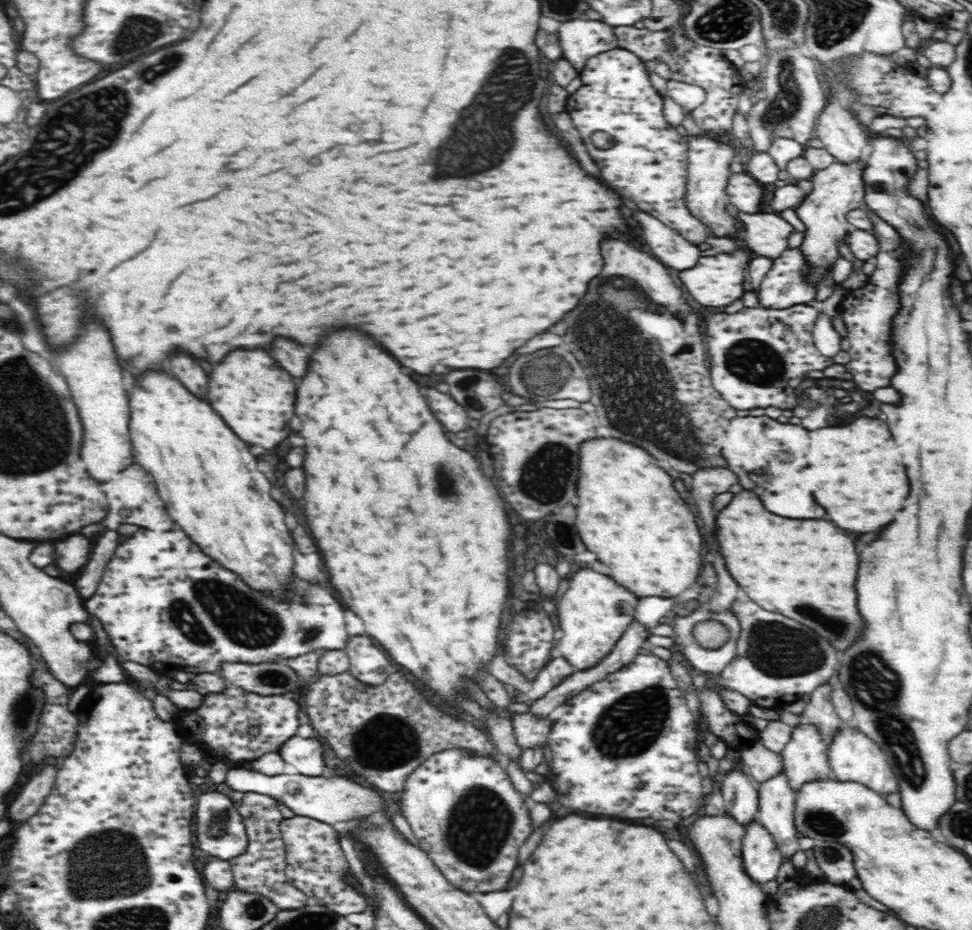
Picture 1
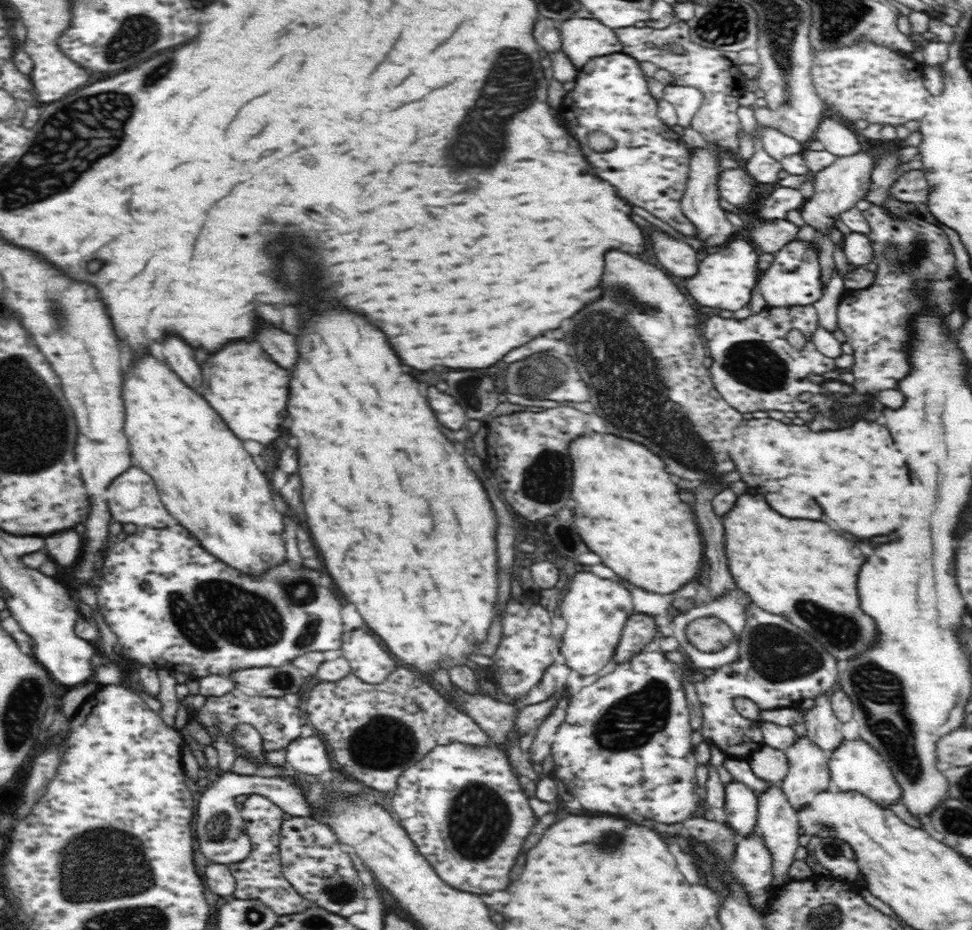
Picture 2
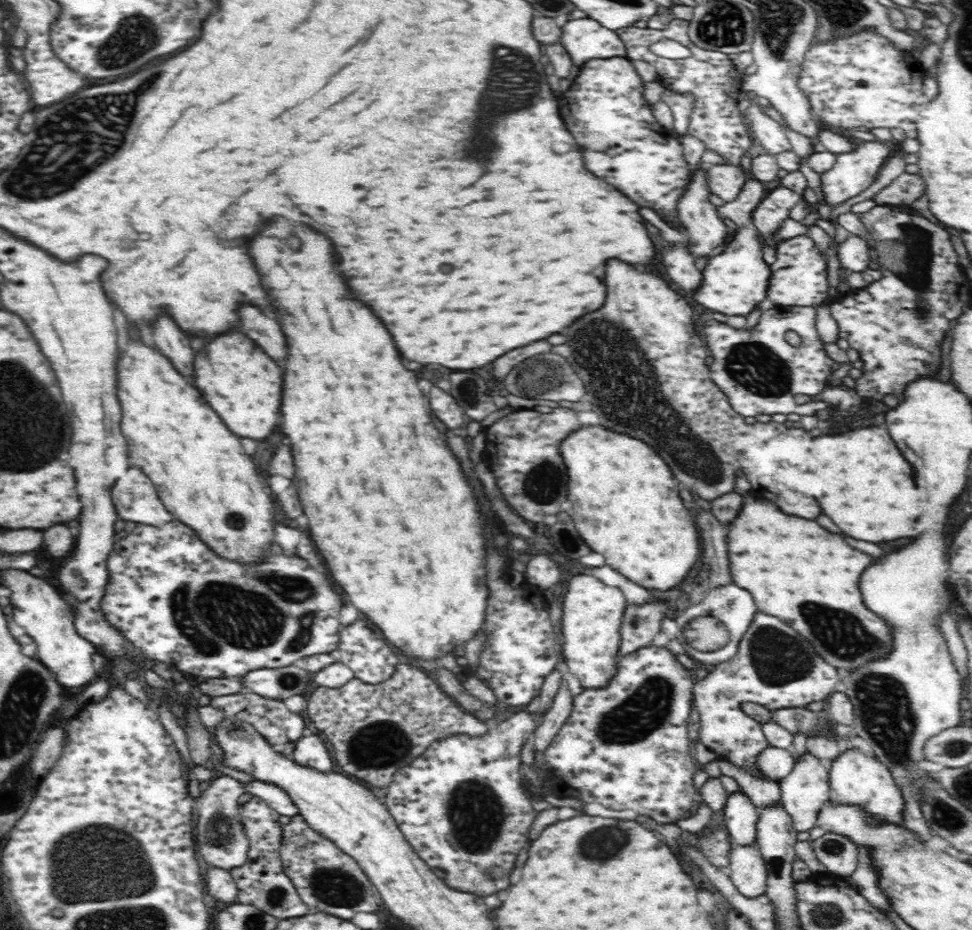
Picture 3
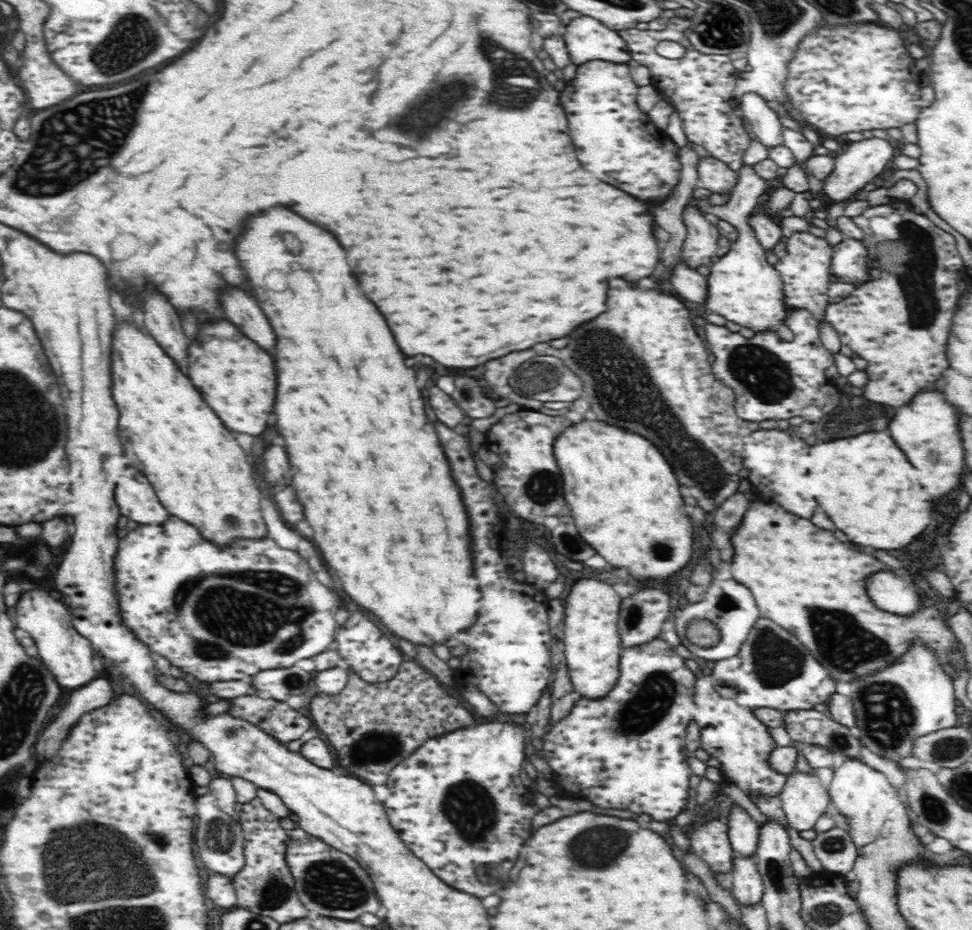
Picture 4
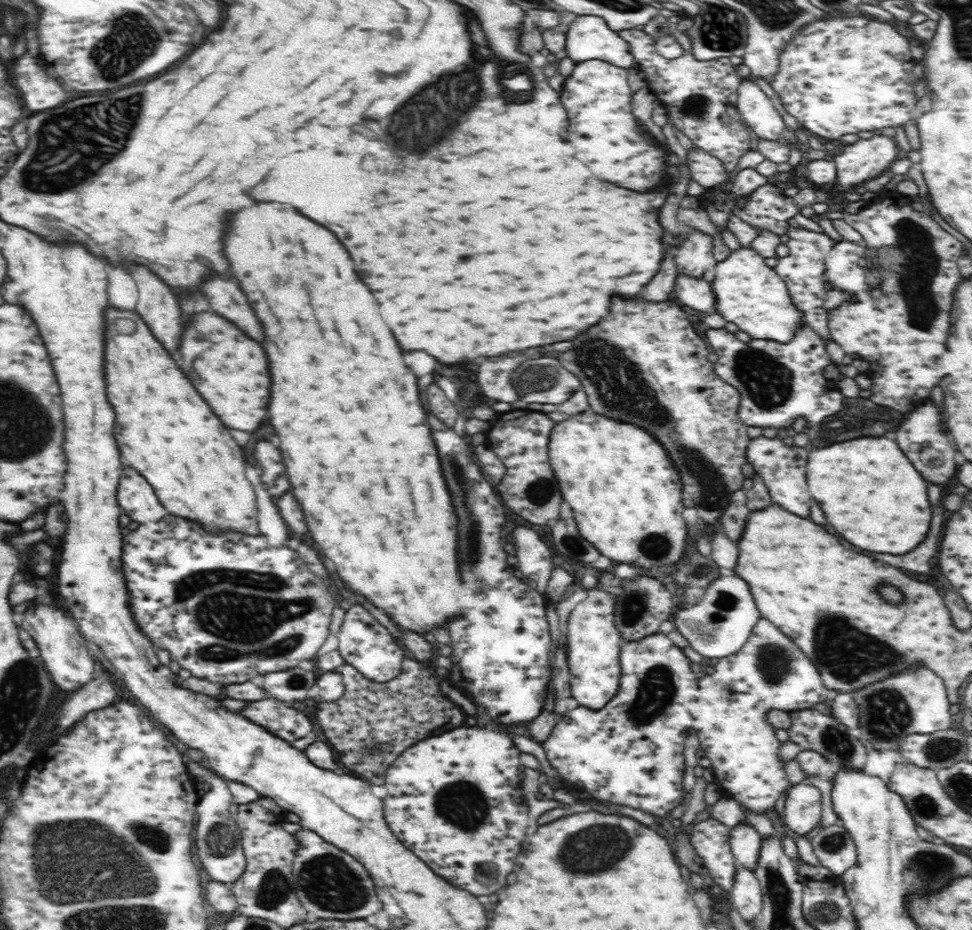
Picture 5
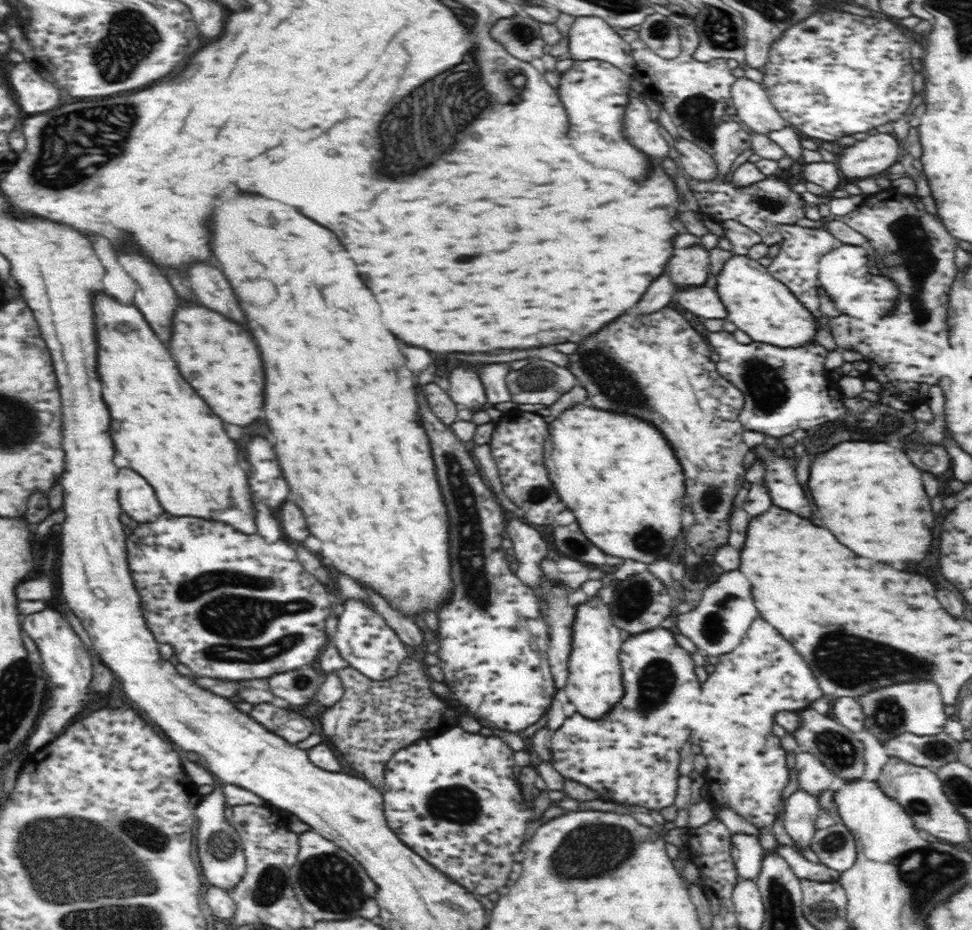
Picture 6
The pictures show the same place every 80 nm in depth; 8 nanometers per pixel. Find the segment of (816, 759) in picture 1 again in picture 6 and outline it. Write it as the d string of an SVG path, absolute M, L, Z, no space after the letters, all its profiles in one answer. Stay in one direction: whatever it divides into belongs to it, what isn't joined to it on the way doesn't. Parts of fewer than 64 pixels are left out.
M801 788L788 797L784 808L784 826L796 850L810 846L810 840L814 838L816 821L821 811L818 799L818 795Z

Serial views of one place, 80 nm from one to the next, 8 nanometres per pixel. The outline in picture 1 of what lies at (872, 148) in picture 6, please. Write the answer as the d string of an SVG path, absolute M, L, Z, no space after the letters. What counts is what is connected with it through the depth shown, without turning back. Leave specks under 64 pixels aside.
M834 162L822 170L816 170L811 181L813 189L806 194L804 200L794 208L798 218L806 226L802 243L798 247L806 259L806 281L817 288L828 277L832 276L832 269L840 258L838 243L845 242L844 238L853 230L846 215L864 204L864 164L858 162L854 168L846 163Z

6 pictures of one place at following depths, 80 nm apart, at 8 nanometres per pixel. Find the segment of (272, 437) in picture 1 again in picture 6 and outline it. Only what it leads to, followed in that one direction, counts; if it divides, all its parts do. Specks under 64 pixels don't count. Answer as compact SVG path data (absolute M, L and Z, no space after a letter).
M180 306L174 314L170 346L182 376L224 422L250 426L264 416L264 368L260 352L256 350L252 336L240 324L230 322L204 306Z

